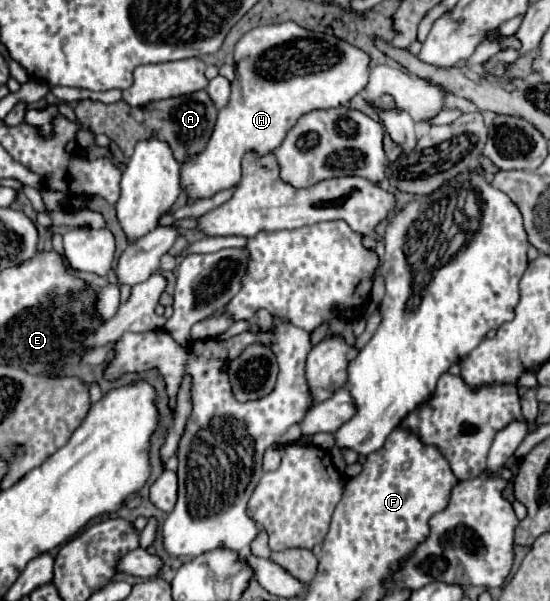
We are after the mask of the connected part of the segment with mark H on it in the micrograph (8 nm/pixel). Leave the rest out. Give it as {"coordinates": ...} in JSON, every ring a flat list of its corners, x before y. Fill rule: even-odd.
{"coordinates":[[295,22,257,26,245,32,235,44,233,58,235,80,231,82,231,98,229,104,217,114,215,130,207,142,207,150,191,156,181,164,181,188,189,200,211,198,225,188,233,188,241,178,241,158,247,150,255,150,259,154,273,152,283,142,287,130,299,120,299,116,319,108,337,108,349,104,349,100,359,94,369,80,369,56,363,50,331,34,305,30]]}

